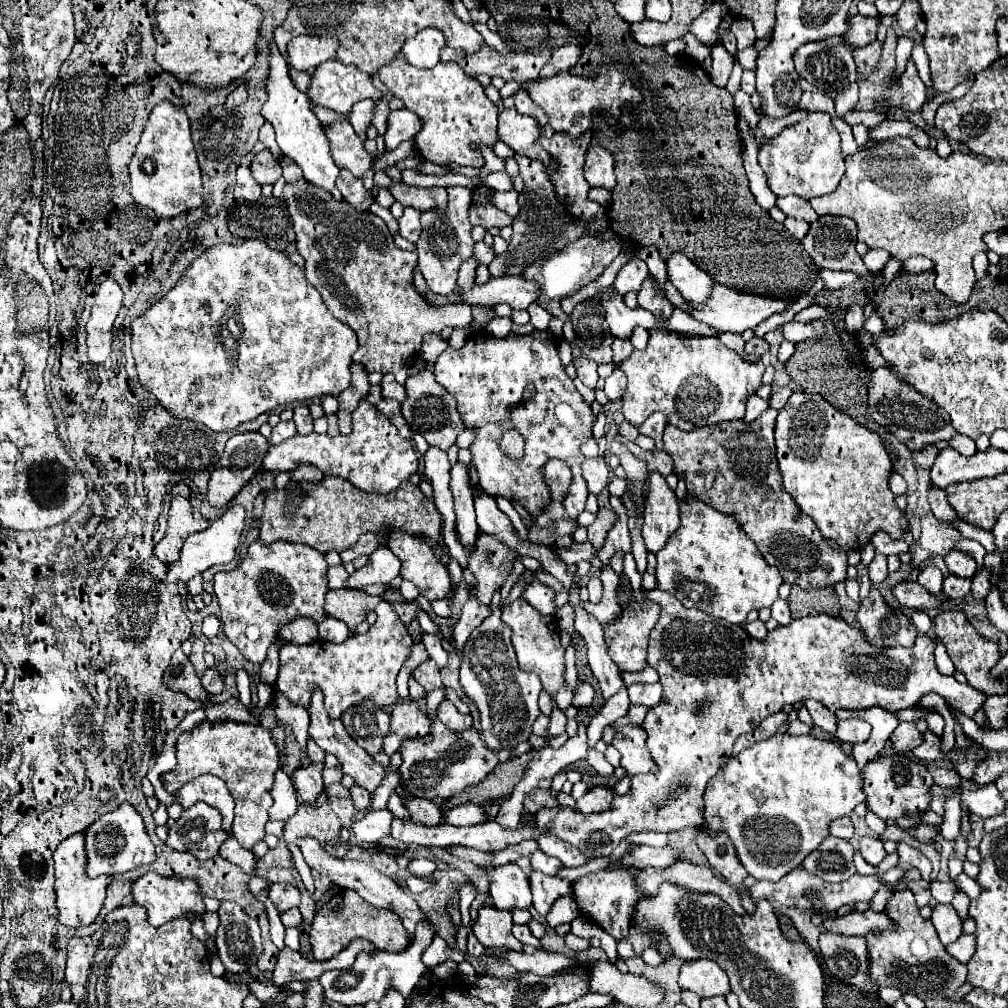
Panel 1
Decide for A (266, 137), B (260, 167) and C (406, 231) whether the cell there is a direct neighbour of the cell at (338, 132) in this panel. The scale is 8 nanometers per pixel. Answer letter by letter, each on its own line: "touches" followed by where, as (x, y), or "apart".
A: apart
B: apart
C: apart

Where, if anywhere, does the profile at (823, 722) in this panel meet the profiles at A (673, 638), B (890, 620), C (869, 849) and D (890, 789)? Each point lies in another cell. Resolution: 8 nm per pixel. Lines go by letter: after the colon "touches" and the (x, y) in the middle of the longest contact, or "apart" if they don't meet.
A: touches (821, 704)
B: apart
C: apart
D: apart

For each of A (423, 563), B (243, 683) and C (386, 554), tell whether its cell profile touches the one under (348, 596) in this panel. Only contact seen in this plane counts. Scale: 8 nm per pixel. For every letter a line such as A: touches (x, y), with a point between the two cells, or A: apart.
A: apart
B: apart
C: touches (352, 588)

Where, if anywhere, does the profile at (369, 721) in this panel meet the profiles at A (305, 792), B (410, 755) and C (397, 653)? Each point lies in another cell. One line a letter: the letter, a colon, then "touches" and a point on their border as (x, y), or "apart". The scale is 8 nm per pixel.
A: apart
B: apart
C: touches (361, 700)

